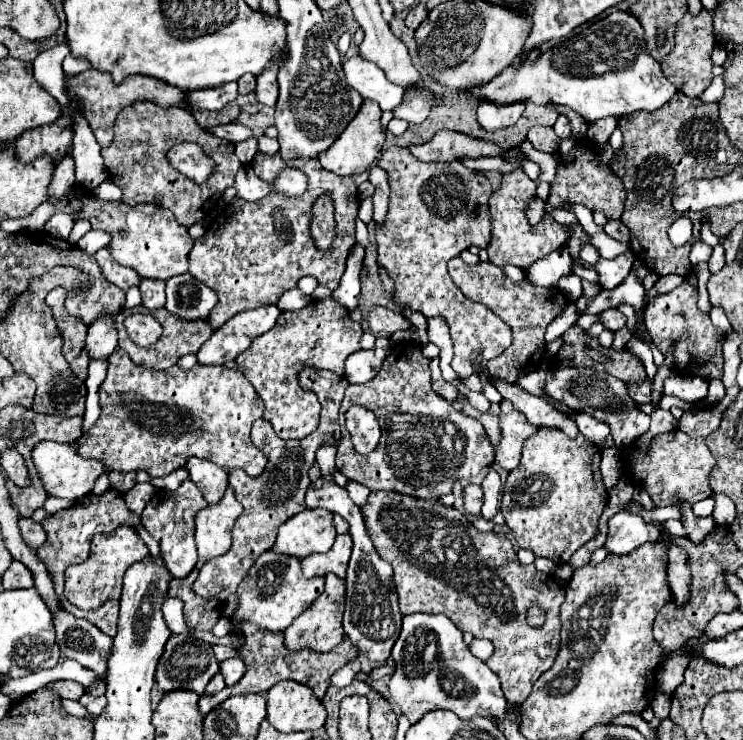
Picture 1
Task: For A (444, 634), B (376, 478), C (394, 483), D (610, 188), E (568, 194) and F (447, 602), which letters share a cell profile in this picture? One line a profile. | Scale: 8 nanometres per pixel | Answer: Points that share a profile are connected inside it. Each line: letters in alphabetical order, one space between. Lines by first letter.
A
B C
D E
F

